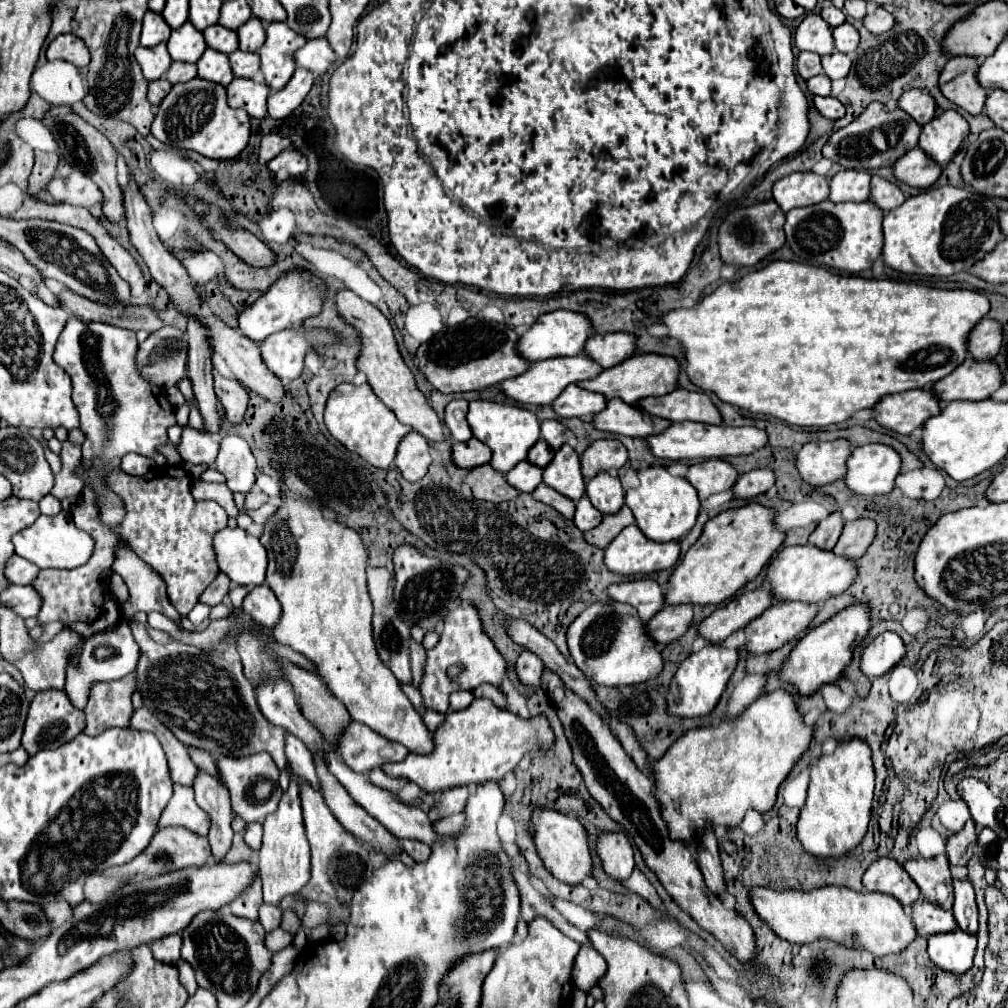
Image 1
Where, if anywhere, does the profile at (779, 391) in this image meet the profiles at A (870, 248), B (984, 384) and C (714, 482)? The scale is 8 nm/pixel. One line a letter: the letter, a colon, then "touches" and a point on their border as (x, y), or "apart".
A: touches (827, 268)
B: touches (948, 374)
C: apart

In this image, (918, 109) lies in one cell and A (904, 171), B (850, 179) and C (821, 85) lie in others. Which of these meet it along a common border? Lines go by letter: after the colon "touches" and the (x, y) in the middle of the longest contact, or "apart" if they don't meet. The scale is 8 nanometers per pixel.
A: apart
B: apart
C: apart

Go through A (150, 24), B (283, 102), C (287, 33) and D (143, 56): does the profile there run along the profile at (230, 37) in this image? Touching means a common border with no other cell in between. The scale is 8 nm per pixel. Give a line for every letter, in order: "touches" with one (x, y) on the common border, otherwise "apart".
A: apart
B: apart
C: apart
D: apart

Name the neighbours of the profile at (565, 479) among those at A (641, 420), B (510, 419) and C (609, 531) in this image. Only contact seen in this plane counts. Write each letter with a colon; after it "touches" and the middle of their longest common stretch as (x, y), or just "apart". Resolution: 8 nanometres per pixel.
A: apart
B: apart
C: apart

